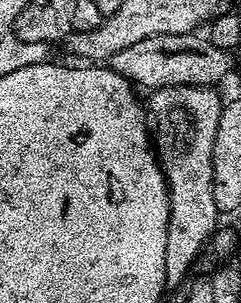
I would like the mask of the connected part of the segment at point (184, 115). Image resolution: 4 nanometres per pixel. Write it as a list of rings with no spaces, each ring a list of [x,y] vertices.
[[[168,85],[165,89],[157,89],[151,94],[152,97],[146,101],[146,109],[154,122],[154,148],[160,163],[160,169],[164,172],[164,178],[168,184],[168,198],[170,199],[170,223],[168,224],[168,242],[166,243],[166,282],[169,286],[176,285],[192,269],[196,256],[205,252],[209,239],[218,228],[218,214],[214,203],[214,135],[218,132],[218,115],[222,108],[222,100],[216,94],[217,90],[212,87],[201,87],[199,85]]]

